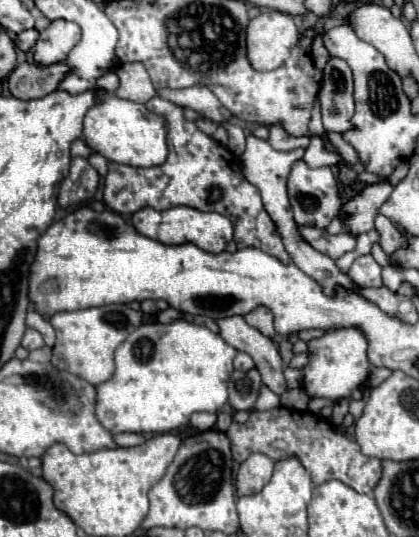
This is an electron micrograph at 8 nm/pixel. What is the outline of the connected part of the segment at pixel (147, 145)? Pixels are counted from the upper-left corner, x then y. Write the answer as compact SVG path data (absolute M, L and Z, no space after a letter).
M109 95L105 101L93 105L83 119L85 143L107 161L131 165L131 167L155 167L167 159L167 129L159 115L147 111L145 105Z

